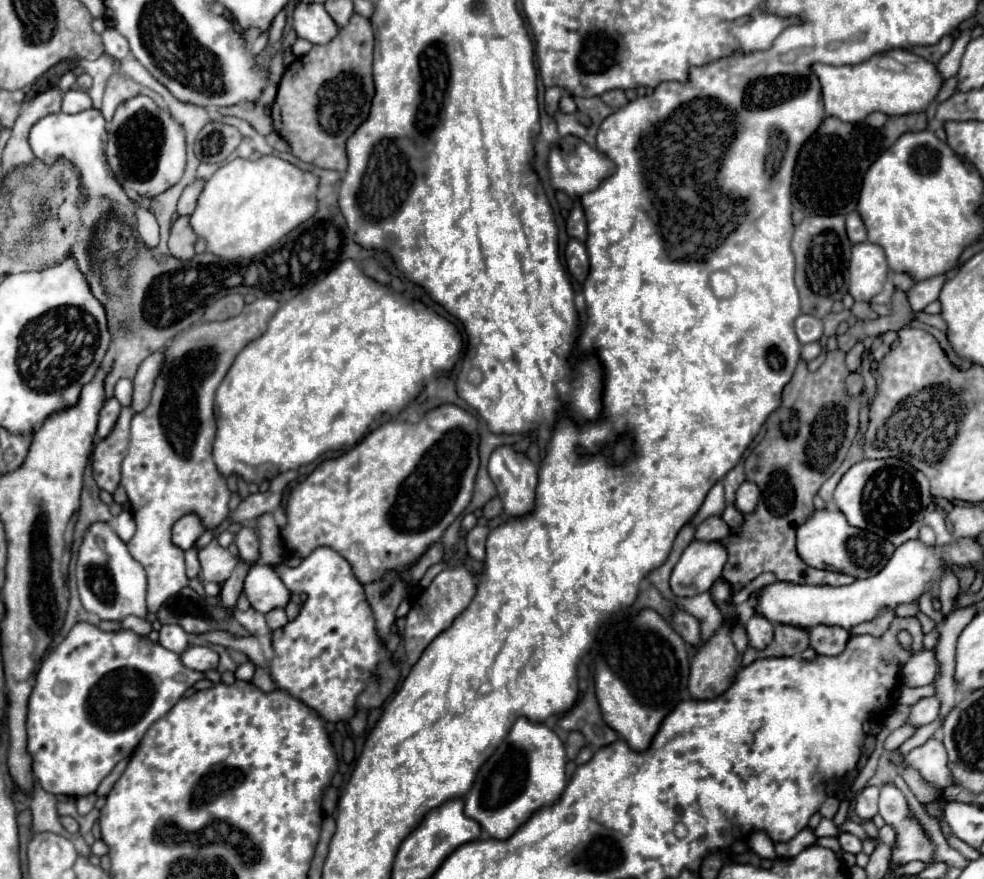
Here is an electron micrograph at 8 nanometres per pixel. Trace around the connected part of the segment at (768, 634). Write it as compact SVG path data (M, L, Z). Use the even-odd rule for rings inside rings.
M754 612L750 616L750 620L746 622L746 632L748 632L748 638L750 638L750 646L762 650L770 644L772 636L774 636L774 626L762 614Z

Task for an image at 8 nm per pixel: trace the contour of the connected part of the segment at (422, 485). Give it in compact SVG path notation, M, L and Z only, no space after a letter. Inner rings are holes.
M440 406L432 412L428 412L418 424L406 424L406 422L386 422L382 424L380 428L376 428L374 432L370 432L362 442L358 442L354 448L350 448L348 452L336 456L336 458L330 458L330 460L324 460L304 482L300 482L298 486L294 486L290 490L290 496L288 496L288 502L286 502L286 524L284 528L280 530L282 534L282 540L284 540L284 546L298 558L306 558L312 550L316 550L318 546L330 546L332 550L336 550L340 556L344 556L352 570L354 570L354 576L358 578L360 584L370 584L370 582L376 582L376 580L382 580L386 576L386 572L390 570L396 570L398 574L404 576L404 570L408 570L412 564L416 564L416 560L428 550L430 544L438 542L442 532L462 514L462 510L468 506L470 498L472 498L472 490L474 490L474 478L476 478L476 472L478 472L478 464L480 464L480 458L478 458L478 434L476 434L476 418L472 414L468 414L466 410L458 408L458 406Z

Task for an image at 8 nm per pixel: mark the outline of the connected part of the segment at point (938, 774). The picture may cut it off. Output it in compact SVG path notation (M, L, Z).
M932 736L928 738L922 746L910 750L902 762L902 766L914 768L922 780L934 788L938 788L940 792L946 786L956 784L956 780L950 774L948 768L948 754L946 748L940 740L940 736Z

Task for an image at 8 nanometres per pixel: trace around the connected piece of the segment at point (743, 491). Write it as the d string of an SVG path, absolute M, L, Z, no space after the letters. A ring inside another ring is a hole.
M744 482L744 484L738 488L738 492L736 492L736 508L738 508L742 514L752 514L752 512L756 510L758 496L760 496L760 490L756 488L756 484Z

